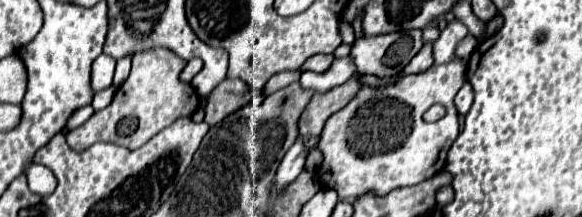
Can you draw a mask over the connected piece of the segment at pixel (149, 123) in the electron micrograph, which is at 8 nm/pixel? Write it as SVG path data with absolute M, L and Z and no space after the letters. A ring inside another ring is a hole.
M149 48L143 52L135 52L131 74L117 90L113 102L105 110L95 112L95 116L91 116L83 126L67 132L67 144L77 152L89 148L95 142L113 142L125 148L141 148L145 142L149 142L155 134L159 134L163 128L173 124L177 118L191 116L199 106L199 94L193 90L191 84L179 80L183 68L185 68L185 60L179 58L175 52L171 52L169 48Z

